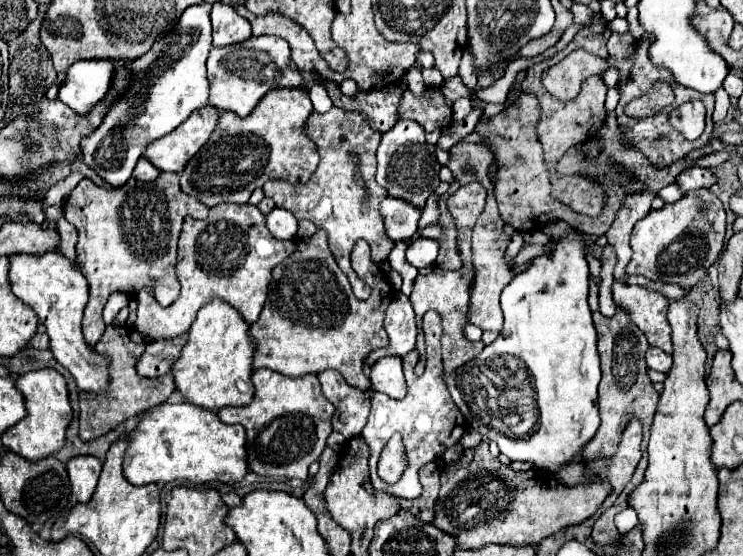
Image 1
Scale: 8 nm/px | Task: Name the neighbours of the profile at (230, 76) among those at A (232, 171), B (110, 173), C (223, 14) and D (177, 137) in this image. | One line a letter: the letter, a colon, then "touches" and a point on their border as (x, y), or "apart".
A: touches (259, 101)
B: touches (206, 75)
C: touches (233, 44)
D: touches (213, 106)

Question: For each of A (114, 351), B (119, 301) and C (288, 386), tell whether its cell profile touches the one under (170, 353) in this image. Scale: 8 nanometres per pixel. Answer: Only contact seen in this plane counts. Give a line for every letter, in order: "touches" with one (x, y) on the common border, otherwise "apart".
A: touches (145, 376)
B: apart
C: apart

